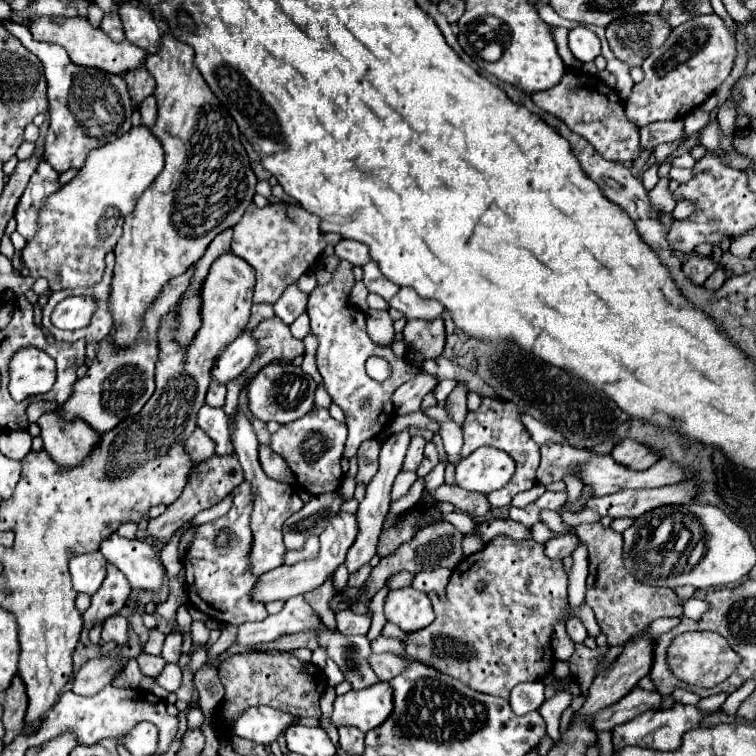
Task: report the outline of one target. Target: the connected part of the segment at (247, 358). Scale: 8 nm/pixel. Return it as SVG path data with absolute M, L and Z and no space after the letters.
M243 332L239 338L233 340L233 344L229 344L225 348L225 352L215 362L215 368L211 372L213 378L219 380L221 384L235 380L251 366L257 352L259 352L259 344L257 344L253 332Z

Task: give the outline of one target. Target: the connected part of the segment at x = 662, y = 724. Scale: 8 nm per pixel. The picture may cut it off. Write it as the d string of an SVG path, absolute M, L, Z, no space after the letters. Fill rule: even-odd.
M675 702L673 708L669 710L647 710L641 716L629 720L627 724L619 724L613 728L613 746L615 750L621 750L625 746L647 746L647 748L655 748L655 750L675 750L681 742L681 736L691 730L701 726L703 718L707 714L697 706L687 706L687 704L679 704Z

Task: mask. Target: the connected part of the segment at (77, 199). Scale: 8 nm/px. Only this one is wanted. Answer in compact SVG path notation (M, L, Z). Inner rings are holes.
M139 124L119 140L89 152L77 176L55 192L39 214L39 232L23 248L33 278L47 278L51 290L91 288L101 282L105 254L121 238L121 226L137 198L163 170L163 146L151 128Z

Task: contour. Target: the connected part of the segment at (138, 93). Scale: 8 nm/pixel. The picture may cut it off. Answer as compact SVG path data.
M139 66L133 72L123 74L123 78L127 82L127 90L131 92L131 98L135 100L135 104L141 104L155 90L155 80L145 66Z

